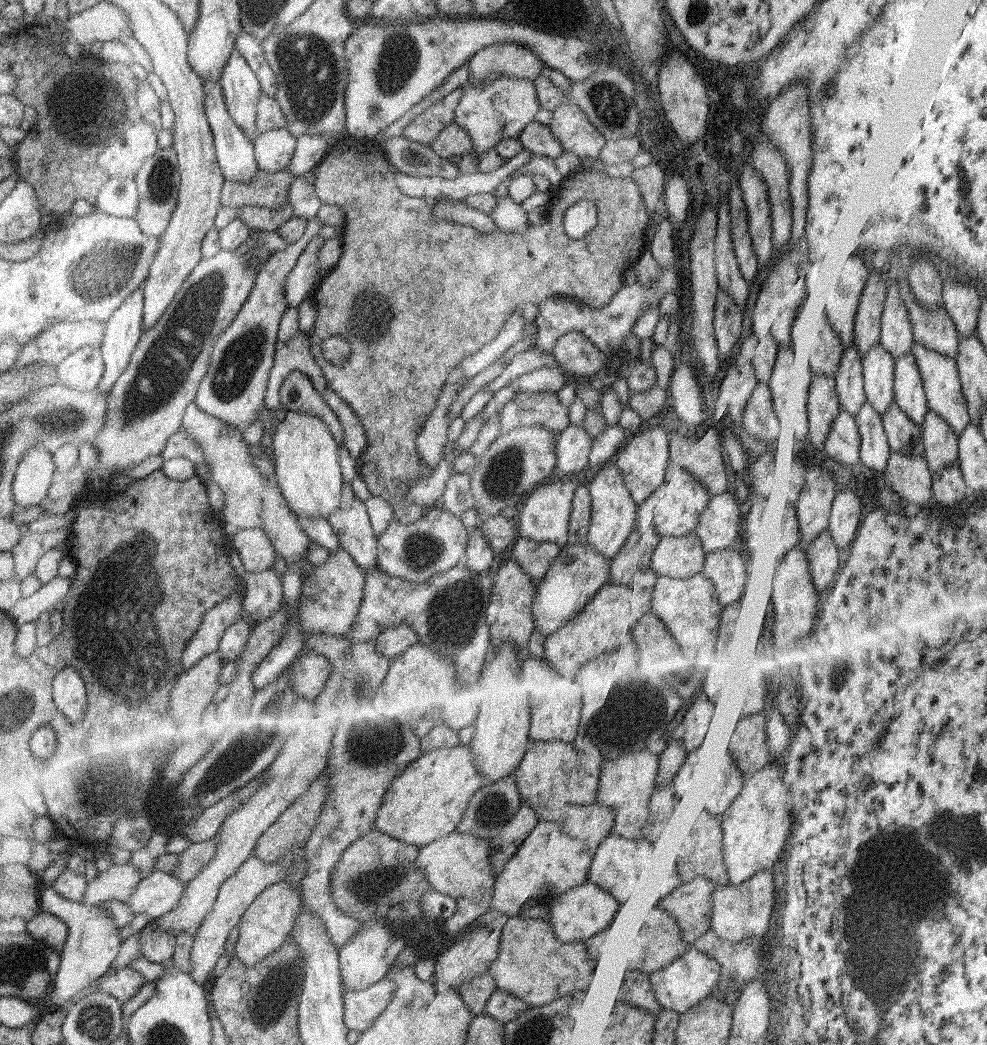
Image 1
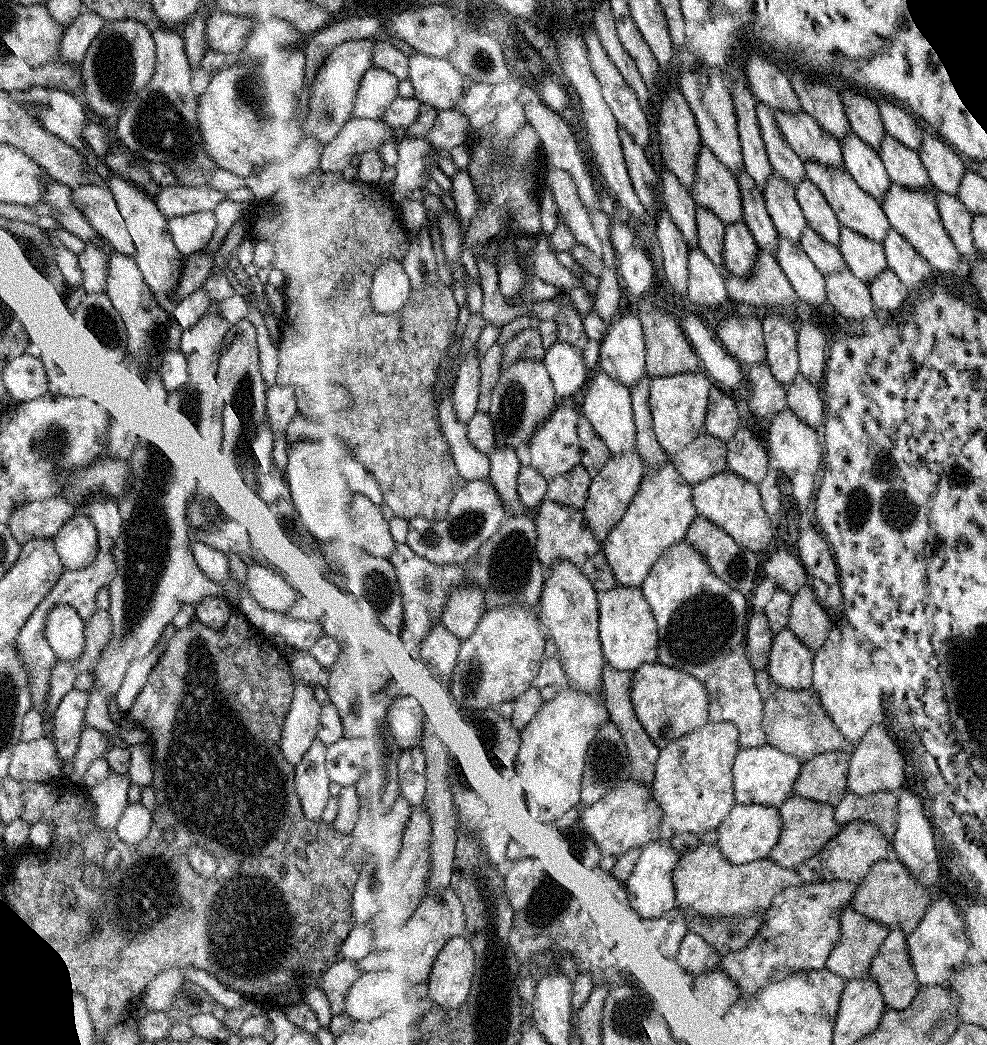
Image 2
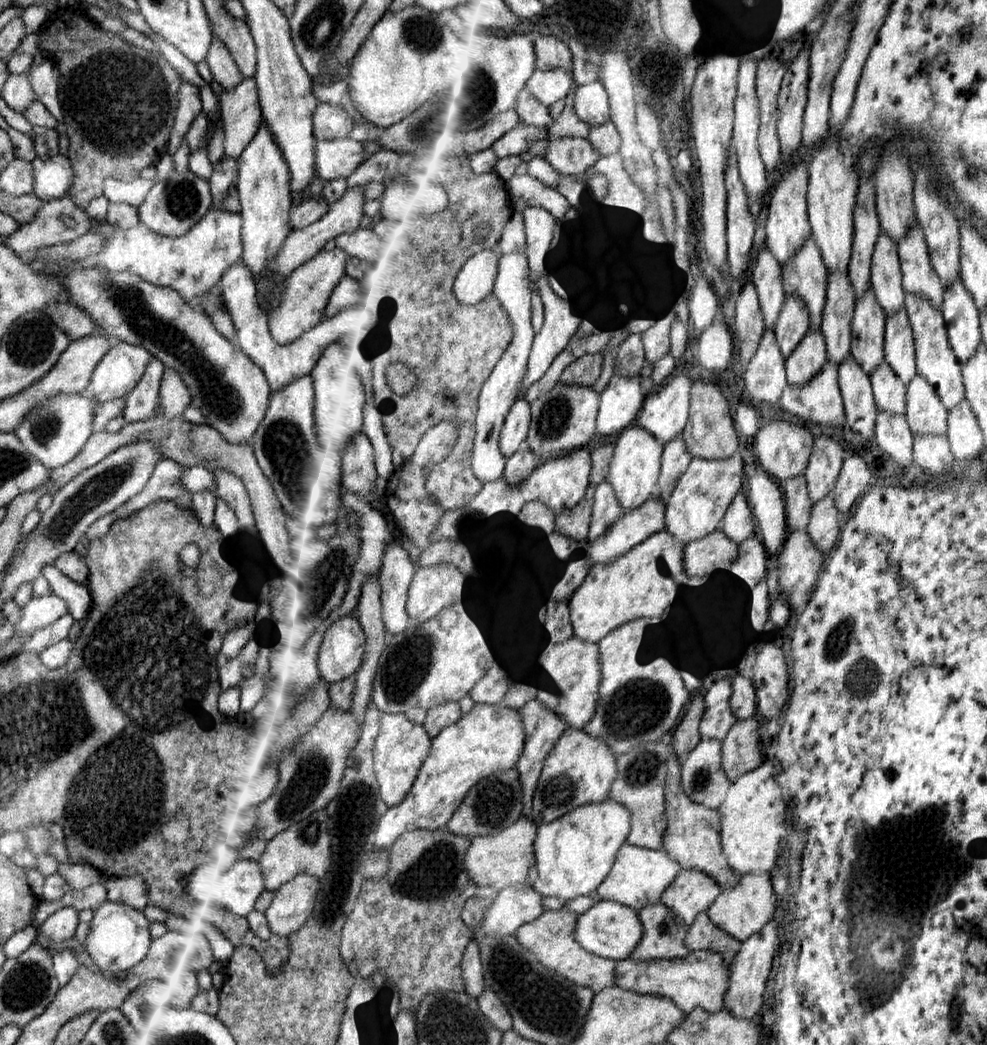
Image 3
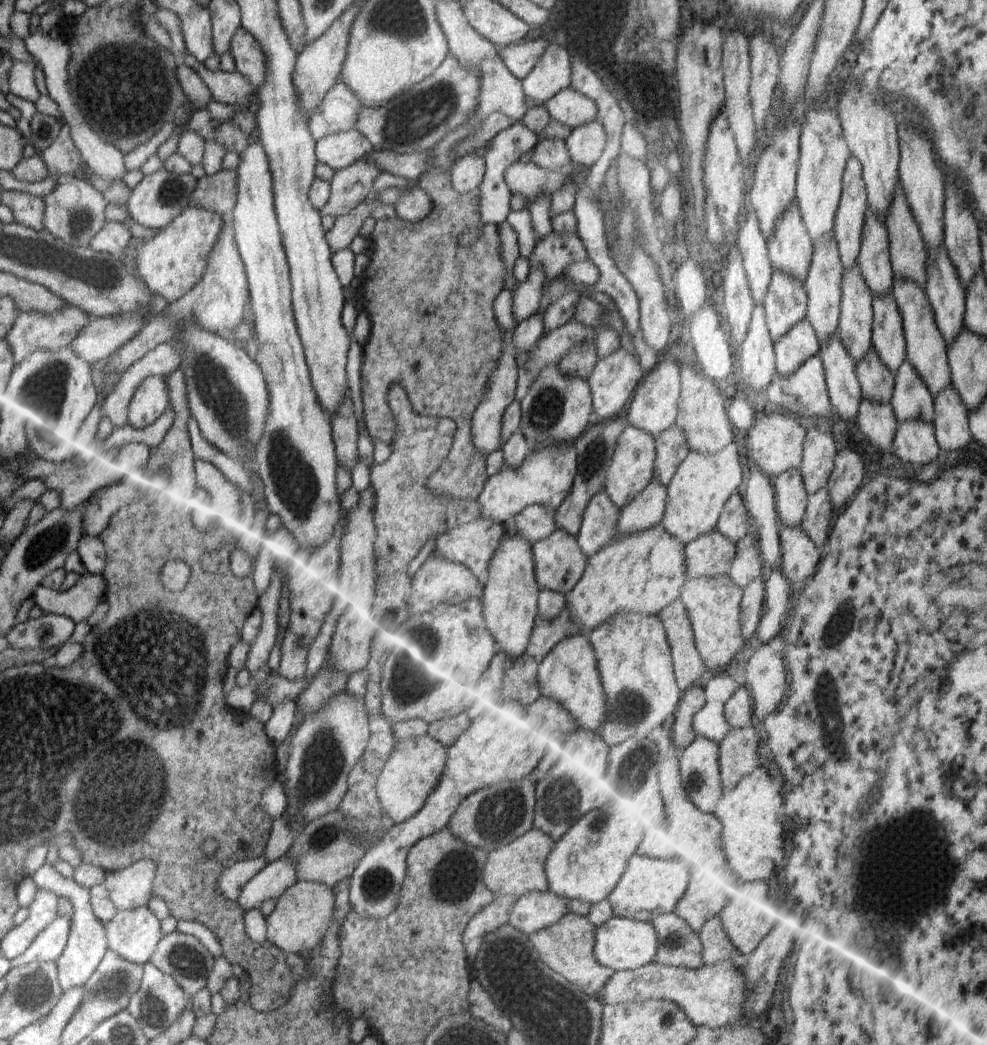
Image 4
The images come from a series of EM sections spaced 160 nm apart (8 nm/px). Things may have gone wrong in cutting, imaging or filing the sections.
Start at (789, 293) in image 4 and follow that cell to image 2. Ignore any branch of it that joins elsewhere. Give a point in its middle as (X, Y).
(712, 230)

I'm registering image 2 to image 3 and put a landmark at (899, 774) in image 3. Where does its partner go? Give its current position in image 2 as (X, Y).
(970, 583)

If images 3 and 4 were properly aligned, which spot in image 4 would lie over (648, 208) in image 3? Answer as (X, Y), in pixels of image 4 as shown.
(640, 211)

